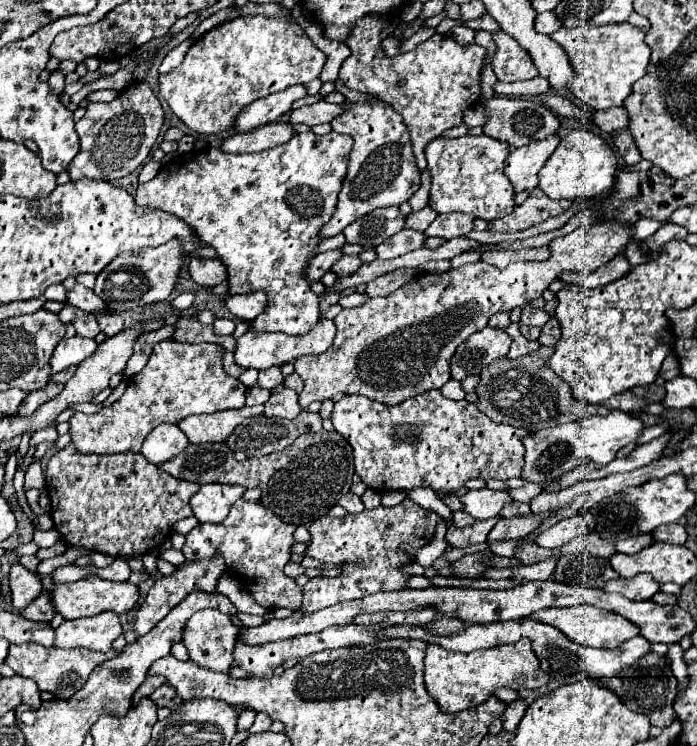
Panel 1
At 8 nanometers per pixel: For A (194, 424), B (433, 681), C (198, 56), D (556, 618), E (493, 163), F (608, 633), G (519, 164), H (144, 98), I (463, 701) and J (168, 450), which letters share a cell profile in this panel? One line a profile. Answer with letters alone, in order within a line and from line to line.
A
B I
C
D F
E
G
H
J

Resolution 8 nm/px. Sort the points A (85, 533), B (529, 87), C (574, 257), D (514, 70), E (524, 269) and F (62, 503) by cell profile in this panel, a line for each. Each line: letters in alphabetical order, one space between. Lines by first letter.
A F
B
C E
D

